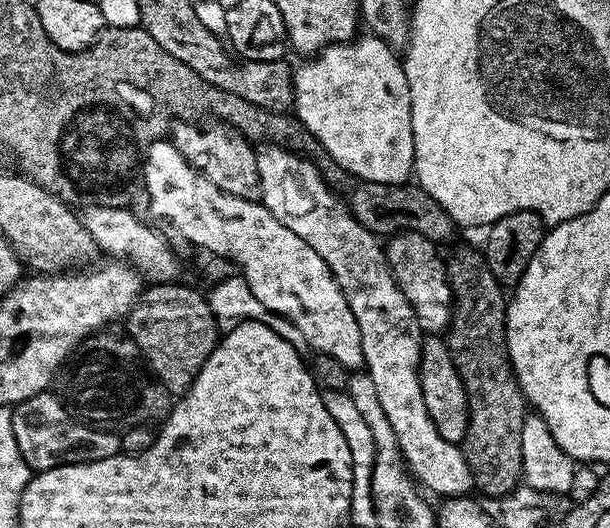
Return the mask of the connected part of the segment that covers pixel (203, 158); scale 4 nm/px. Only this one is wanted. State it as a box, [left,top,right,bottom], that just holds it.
[169,123,261,201]

